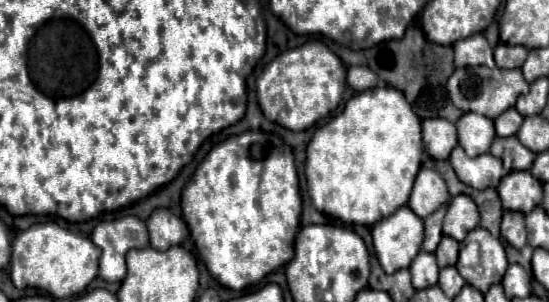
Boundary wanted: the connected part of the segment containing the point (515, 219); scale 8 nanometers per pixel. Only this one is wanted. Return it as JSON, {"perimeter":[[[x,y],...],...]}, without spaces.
{"perimeter":[[[507,210],[501,220],[501,236],[517,250],[521,250],[527,244],[527,230],[523,214]]]}

